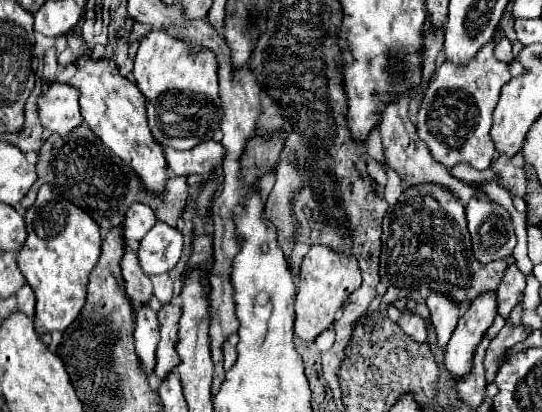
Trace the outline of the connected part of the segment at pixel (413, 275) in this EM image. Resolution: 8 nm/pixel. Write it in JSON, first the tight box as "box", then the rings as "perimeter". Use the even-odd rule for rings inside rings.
{"box":[380,183,526,317],"perimeter":[[[420,183],[408,187],[398,203],[390,207],[384,215],[382,225],[382,253],[380,253],[380,279],[388,285],[384,303],[404,299],[420,287],[446,293],[454,301],[472,301],[480,293],[498,289],[498,313],[508,317],[514,305],[520,301],[526,277],[516,267],[514,257],[500,261],[500,265],[482,267],[470,251],[470,235],[464,217],[464,205],[446,187],[434,183]],[[506,269],[506,271],[504,271]],[[504,271],[504,277],[502,277]],[[502,279],[502,285],[498,287]]]}

